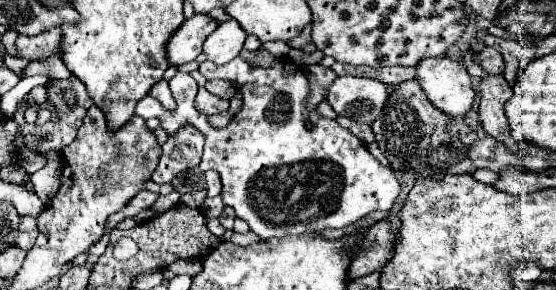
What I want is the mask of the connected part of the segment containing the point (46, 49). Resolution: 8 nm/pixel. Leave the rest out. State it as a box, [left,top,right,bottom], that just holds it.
[16,27,62,61]

